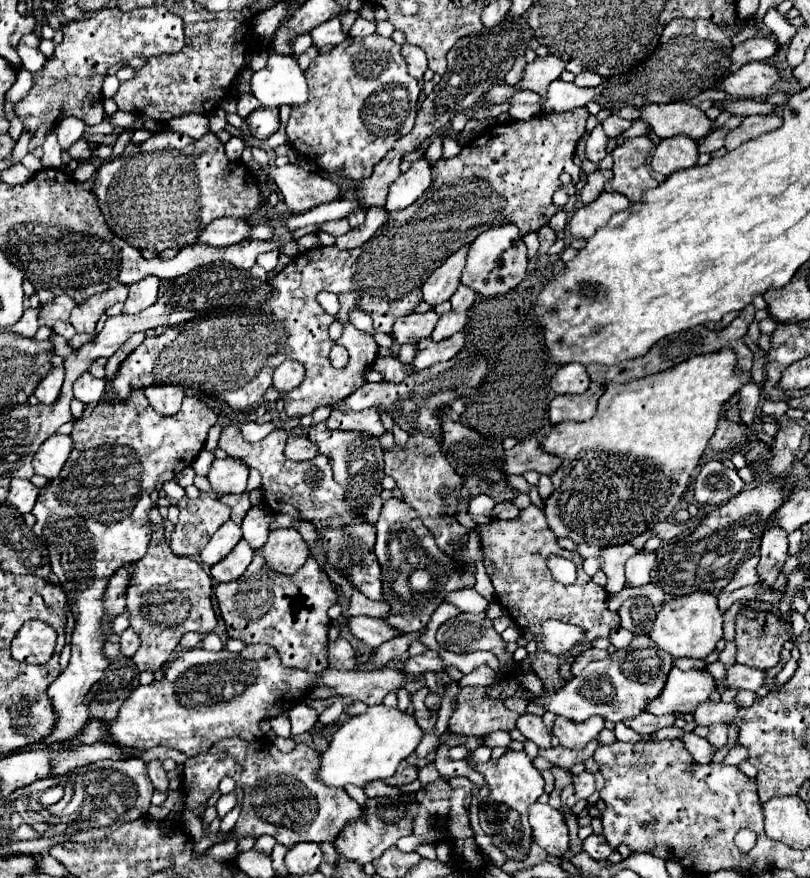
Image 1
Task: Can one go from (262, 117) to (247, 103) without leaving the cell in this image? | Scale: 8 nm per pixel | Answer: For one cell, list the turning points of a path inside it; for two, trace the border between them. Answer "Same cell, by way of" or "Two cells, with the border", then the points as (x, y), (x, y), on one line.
Two cells, with the border (246, 119), (251, 115), (251, 112), (254, 112), (257, 108), (260, 108), (262, 105)

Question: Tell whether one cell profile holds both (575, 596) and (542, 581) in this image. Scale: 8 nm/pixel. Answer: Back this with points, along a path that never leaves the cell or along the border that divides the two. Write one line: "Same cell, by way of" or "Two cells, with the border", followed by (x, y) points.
Same cell, by way of (559, 592)

